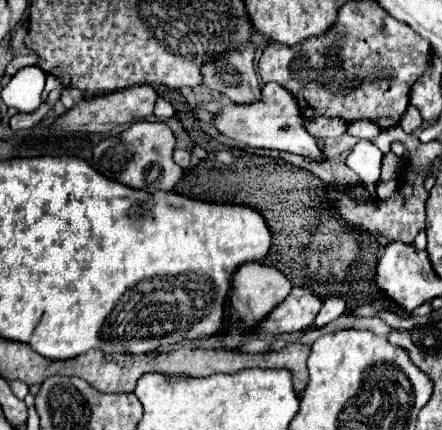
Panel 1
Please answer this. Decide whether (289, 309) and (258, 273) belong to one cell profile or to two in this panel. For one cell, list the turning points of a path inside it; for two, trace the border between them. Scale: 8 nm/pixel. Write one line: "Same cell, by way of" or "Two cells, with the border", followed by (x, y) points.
Two cells, with the border (252, 332), (281, 301), (288, 297), (294, 286)

